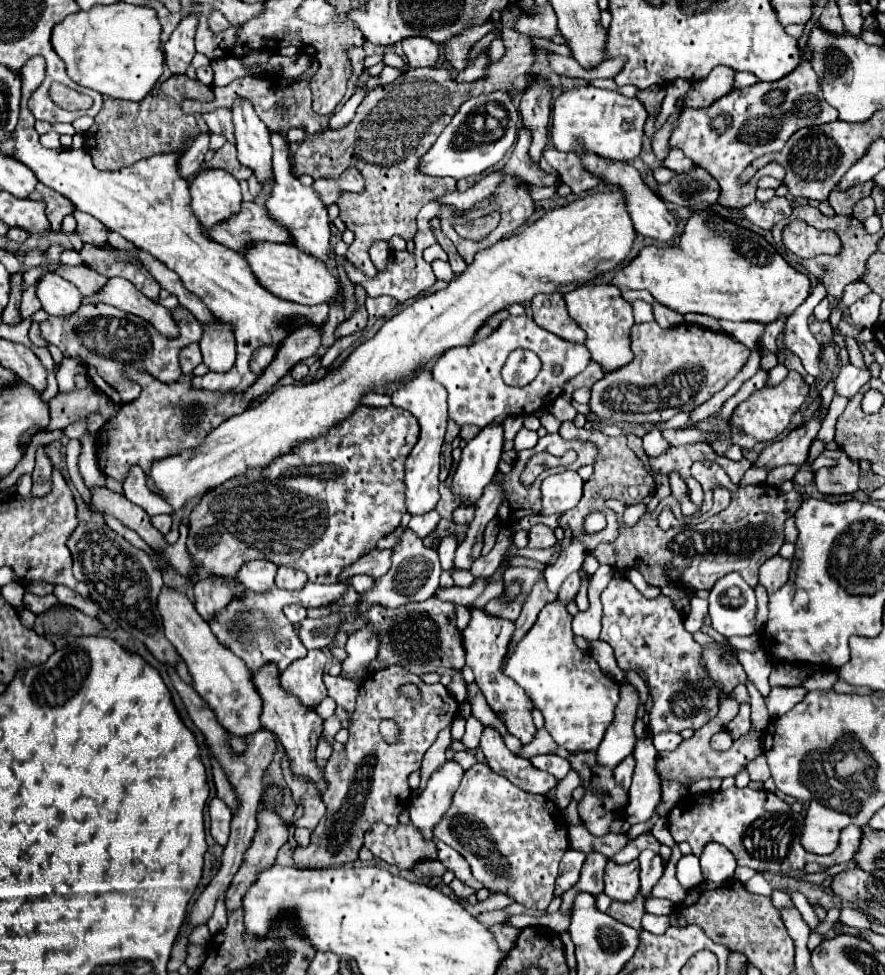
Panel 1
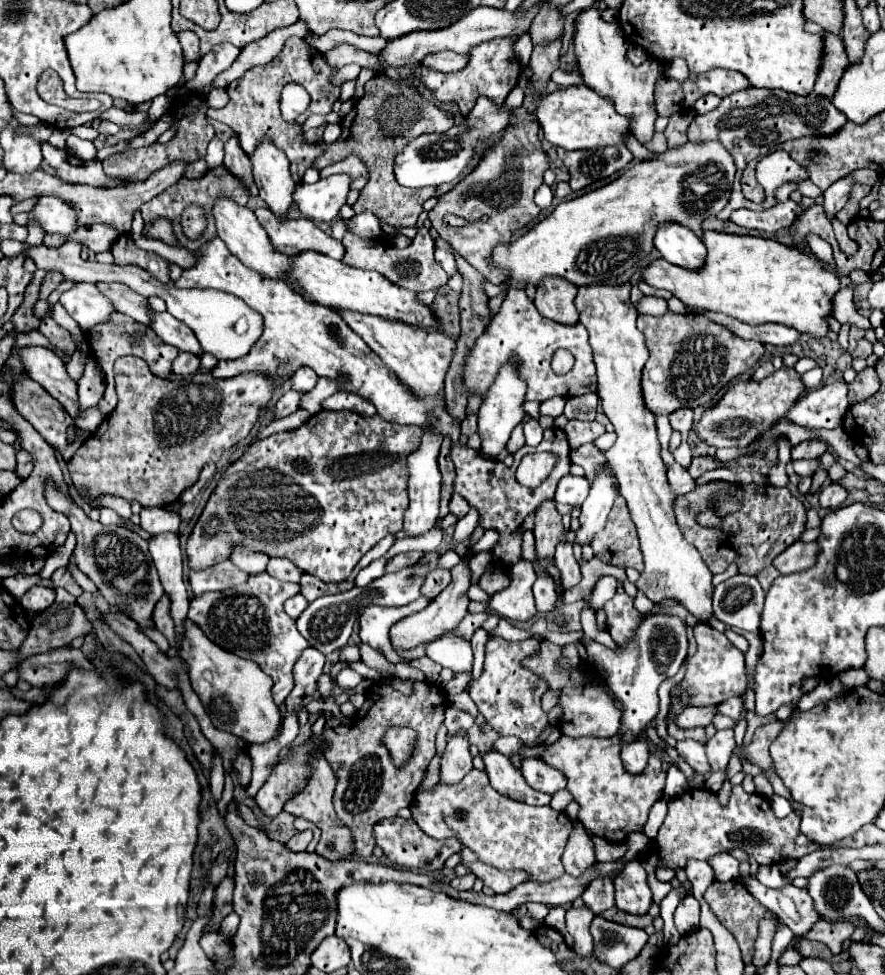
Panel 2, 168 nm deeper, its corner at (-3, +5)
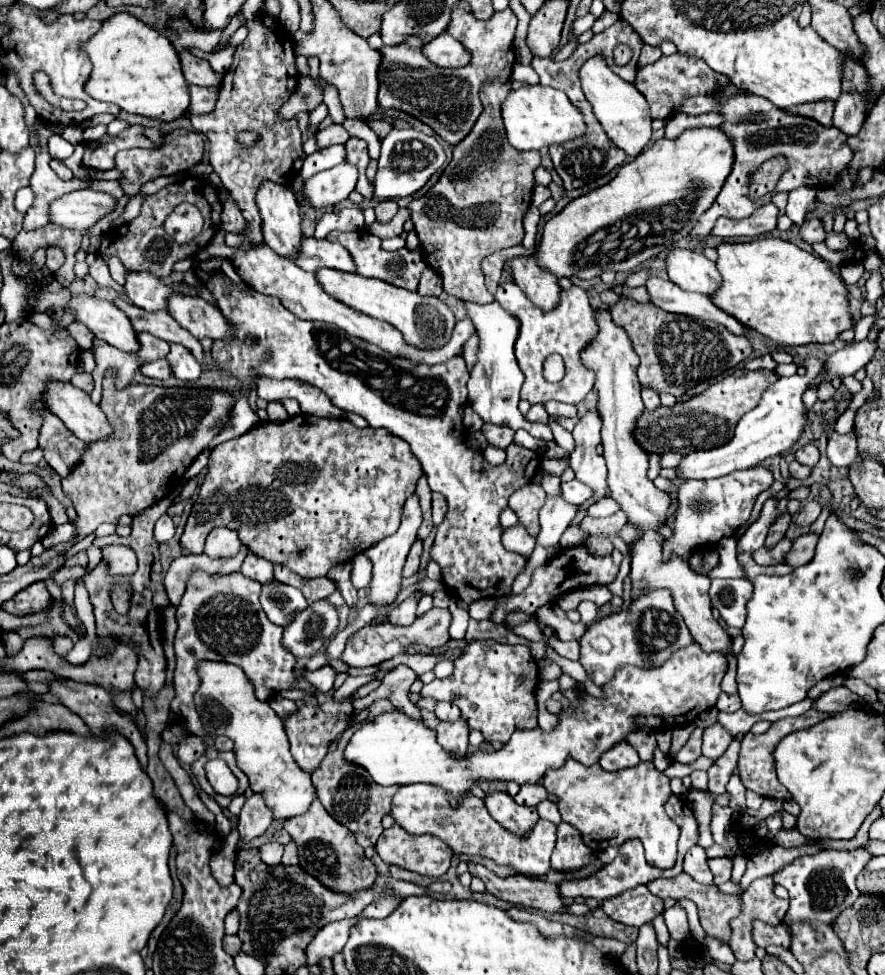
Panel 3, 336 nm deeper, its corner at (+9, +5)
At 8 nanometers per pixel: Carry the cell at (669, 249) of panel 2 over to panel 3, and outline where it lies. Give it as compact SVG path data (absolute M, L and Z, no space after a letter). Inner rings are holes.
M673 249L667 257L667 273L683 291L713 295L721 287L721 275L715 263L699 251Z

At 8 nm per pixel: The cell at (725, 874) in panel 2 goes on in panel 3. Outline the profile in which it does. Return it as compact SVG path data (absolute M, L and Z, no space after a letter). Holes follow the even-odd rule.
M729 857L711 859L709 861L709 869L711 869L713 877L715 877L715 885L721 885L721 883L731 879L731 859Z

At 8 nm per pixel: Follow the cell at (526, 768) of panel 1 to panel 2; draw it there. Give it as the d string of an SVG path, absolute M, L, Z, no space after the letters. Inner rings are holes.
M489 749L483 755L485 771L489 775L489 781L497 791L503 795L509 795L511 799L529 803L529 805L547 805L551 801L551 795L543 791L535 791L523 777L521 769L511 763L509 757L499 753L497 749Z

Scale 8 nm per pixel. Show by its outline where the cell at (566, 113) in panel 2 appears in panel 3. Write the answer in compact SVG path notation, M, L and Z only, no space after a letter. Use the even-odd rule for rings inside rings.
M523 85L519 89L511 89L507 99L501 103L501 117L511 147L519 151L529 151L529 149L539 151L541 147L549 147L553 143L565 143L585 133L583 115L567 99L567 95L559 89L543 85Z

